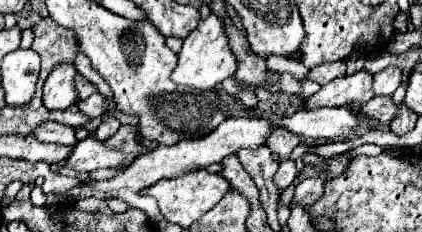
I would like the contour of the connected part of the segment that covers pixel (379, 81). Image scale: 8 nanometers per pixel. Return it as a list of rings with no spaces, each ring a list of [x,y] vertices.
[[[391,65],[391,67],[373,75],[375,95],[393,95],[399,85],[401,85],[401,71],[395,65]]]

